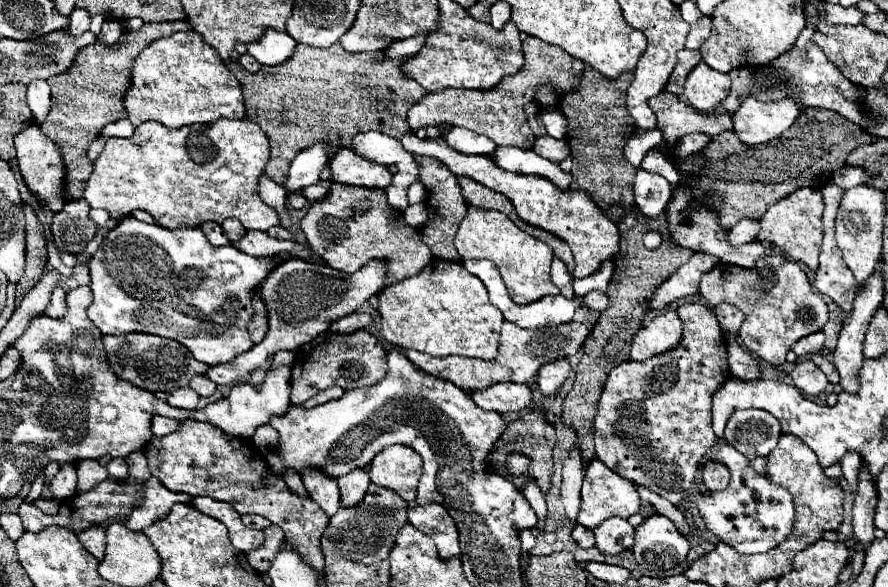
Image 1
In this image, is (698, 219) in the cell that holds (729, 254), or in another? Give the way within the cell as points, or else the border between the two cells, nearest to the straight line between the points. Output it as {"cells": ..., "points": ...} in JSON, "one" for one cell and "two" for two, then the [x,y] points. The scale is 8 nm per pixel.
{"cells":"one","points":[[721,249]]}

